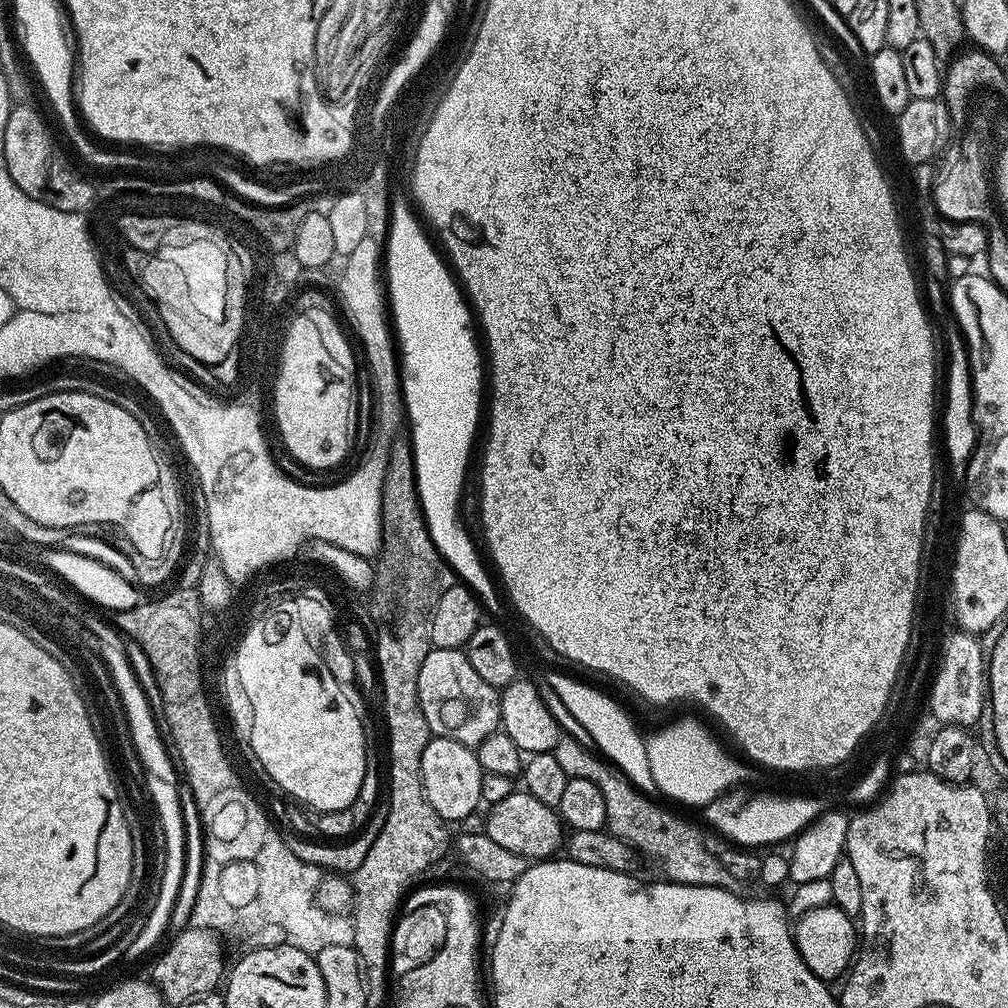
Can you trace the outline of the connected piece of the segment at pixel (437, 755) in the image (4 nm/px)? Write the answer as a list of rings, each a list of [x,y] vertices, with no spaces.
[[[432,736],[429,739],[426,750],[422,750],[422,782],[424,783],[424,793],[430,802],[430,806],[434,806],[434,810],[446,822],[452,820],[464,820],[476,807],[481,807],[482,801],[482,778],[485,771],[481,768],[475,751],[465,746],[462,742],[454,742],[445,736]]]

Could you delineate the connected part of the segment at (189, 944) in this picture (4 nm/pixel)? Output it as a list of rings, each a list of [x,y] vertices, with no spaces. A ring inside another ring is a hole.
[[[189,926],[171,937],[172,945],[161,954],[152,968],[151,983],[155,984],[169,1005],[181,1006],[208,993],[215,993],[226,976],[224,952],[216,941],[215,931]]]

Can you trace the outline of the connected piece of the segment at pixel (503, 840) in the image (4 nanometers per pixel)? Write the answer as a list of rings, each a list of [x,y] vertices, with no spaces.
[[[514,790],[510,798],[502,798],[502,802],[491,805],[487,809],[488,817],[482,824],[485,832],[498,846],[524,857],[529,862],[539,862],[555,857],[561,851],[566,840],[566,828],[562,823],[557,809],[544,805],[528,791]]]

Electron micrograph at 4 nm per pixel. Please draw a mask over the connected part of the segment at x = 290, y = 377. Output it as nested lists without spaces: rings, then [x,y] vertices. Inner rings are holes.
[[[307,310],[298,311],[288,323],[292,326],[292,332],[289,332],[288,345],[285,348],[284,372],[280,377],[277,397],[281,427],[284,436],[287,436],[288,444],[291,444],[287,455],[308,468],[332,468],[347,458],[348,447],[352,444],[352,407],[356,404],[356,360],[352,357],[350,340],[347,335],[338,336],[338,362],[330,356],[330,352],[326,354],[324,342],[318,334],[320,330]]]

